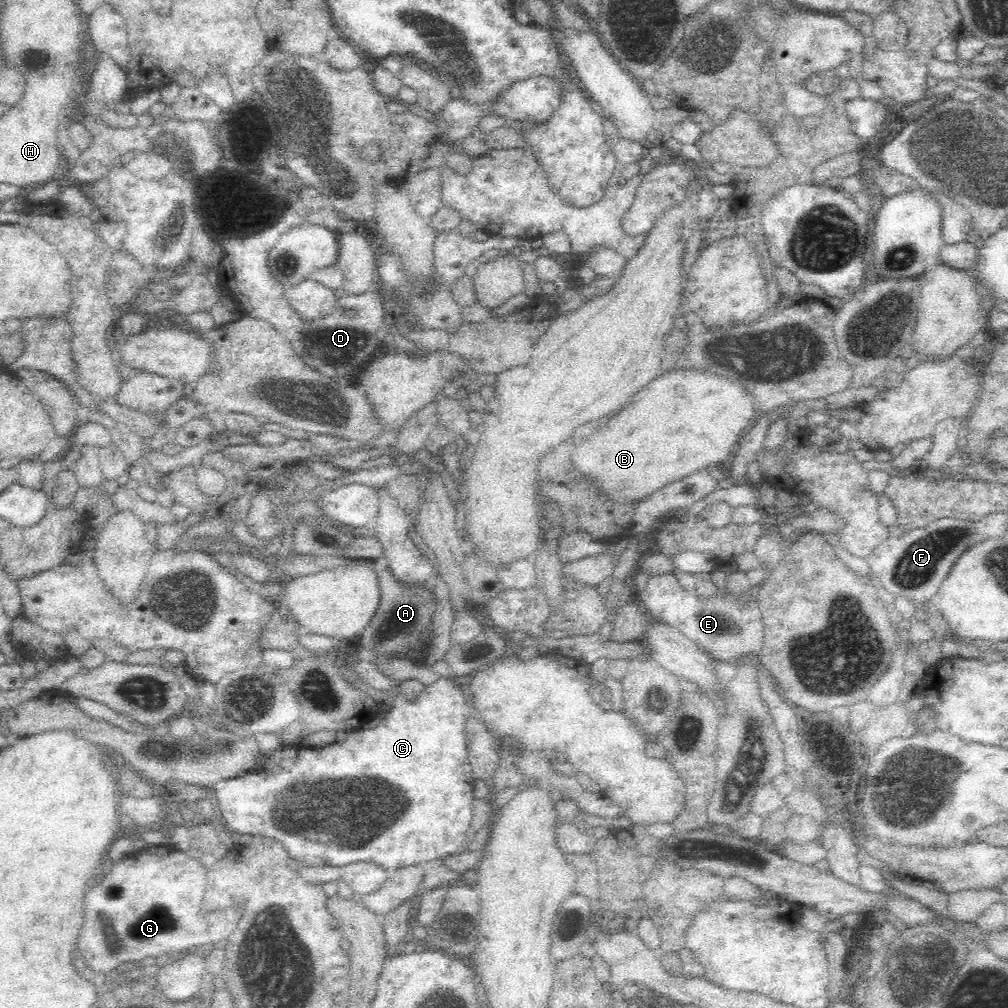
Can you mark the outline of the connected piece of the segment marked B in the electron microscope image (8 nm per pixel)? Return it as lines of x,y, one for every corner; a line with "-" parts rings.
672,372
664,374
658,380
644,386
626,408
622,408
612,420
606,422
592,438
578,442
572,446
572,462
586,478
586,486
598,494
598,498
612,504
643,503
646,496
659,491
662,487
677,483
683,478
704,468
708,462
722,464
725,458
733,454
738,440
747,429
748,418
754,420
758,410
752,410
750,396
744,394
742,388
730,384
728,380
720,380
718,376
708,376
702,372

